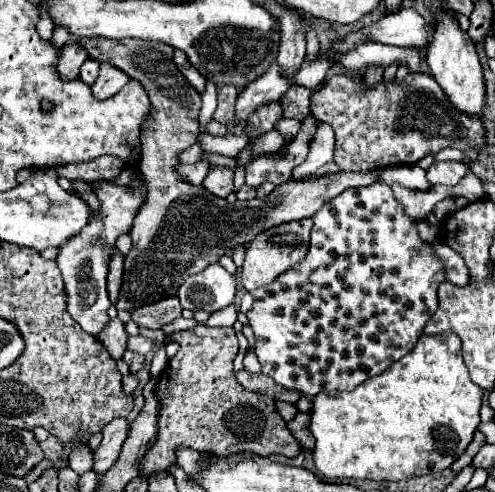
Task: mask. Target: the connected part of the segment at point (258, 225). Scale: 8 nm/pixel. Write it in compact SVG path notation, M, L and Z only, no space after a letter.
M80 40L84 44L90 58L98 62L110 62L116 68L124 70L130 78L140 80L146 88L152 110L150 120L142 132L142 162L140 172L144 184L148 186L146 200L134 218L134 226L130 230L132 248L124 262L124 280L120 288L120 296L116 300L116 310L128 310L164 300L166 296L174 296L180 284L188 278L188 274L198 274L206 266L218 262L228 248L236 248L238 244L254 240L254 236L262 234L276 224L284 224L290 220L312 218L322 204L342 194L346 188L370 186L378 178L378 172L336 172L320 178L308 180L290 180L266 196L266 202L260 198L228 204L224 198L218 198L202 186L194 186L180 178L176 166L182 164L178 154L190 148L198 134L198 112L202 108L200 94L188 84L188 80L178 74L178 68L172 60L172 48L166 44L154 44L146 40Z

